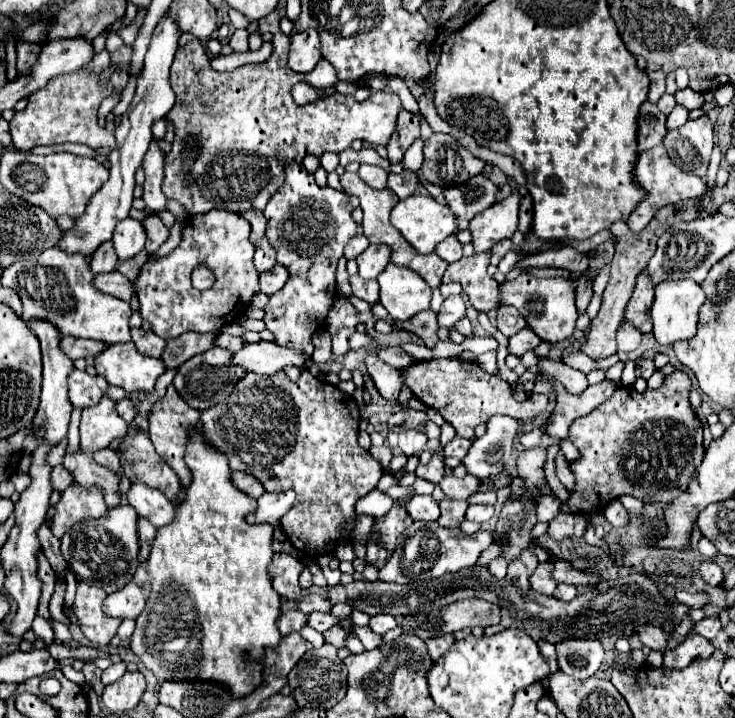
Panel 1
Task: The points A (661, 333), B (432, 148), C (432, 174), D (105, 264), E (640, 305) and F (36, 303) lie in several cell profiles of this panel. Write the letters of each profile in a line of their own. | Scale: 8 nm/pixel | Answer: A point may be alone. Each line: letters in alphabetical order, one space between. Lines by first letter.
A
B C
D
E
F

